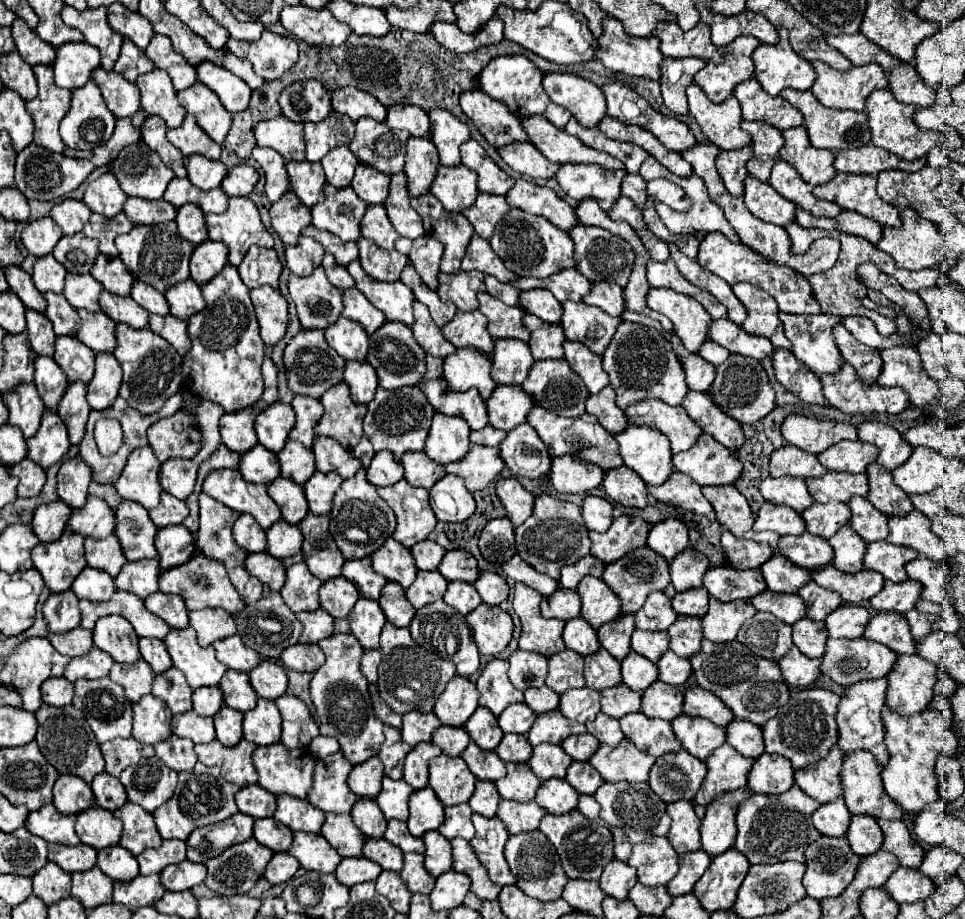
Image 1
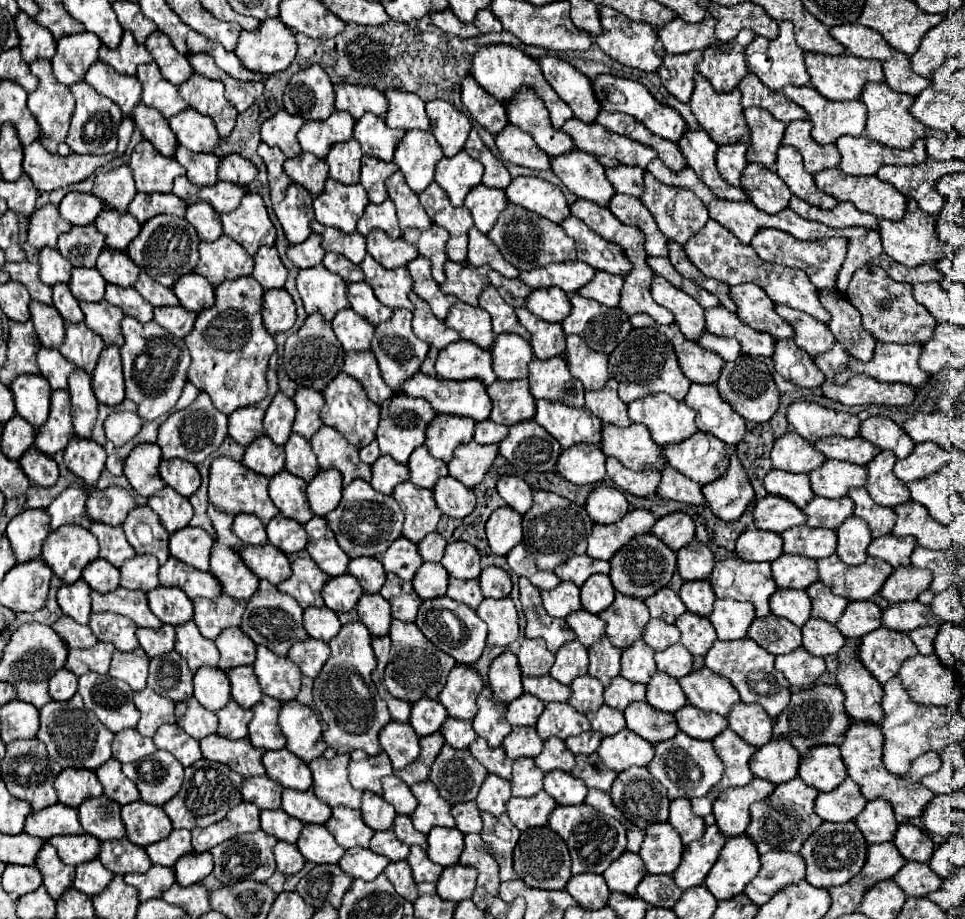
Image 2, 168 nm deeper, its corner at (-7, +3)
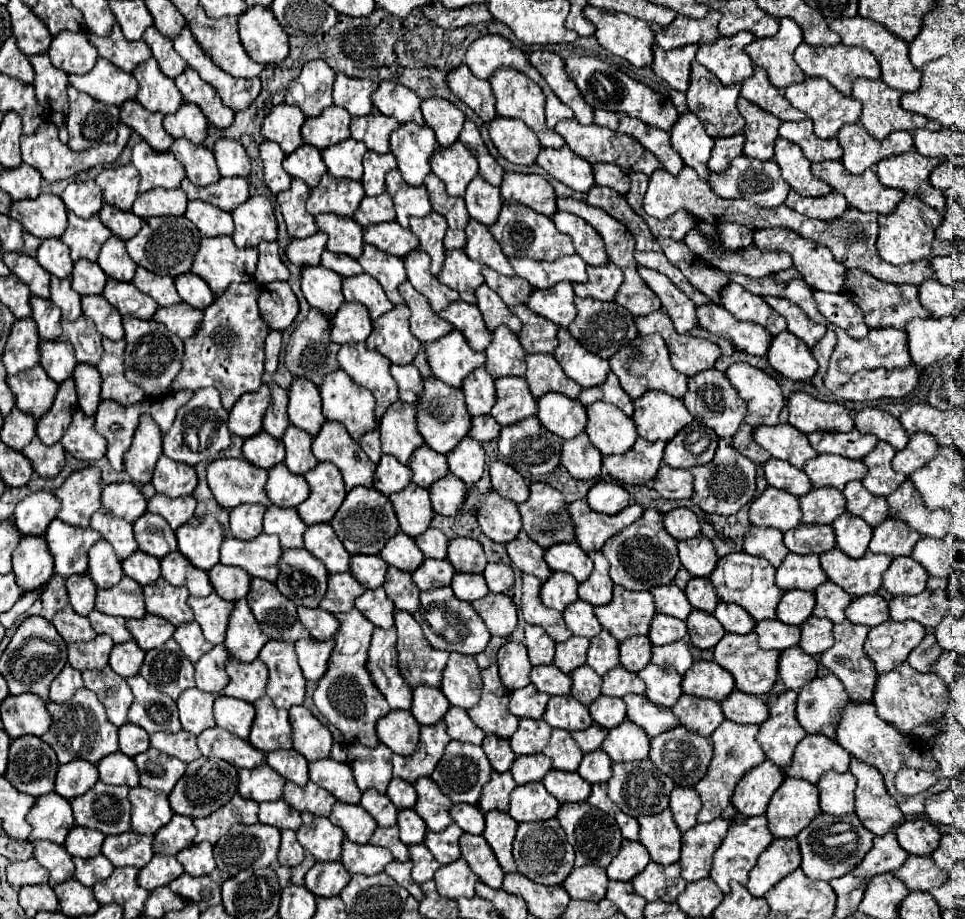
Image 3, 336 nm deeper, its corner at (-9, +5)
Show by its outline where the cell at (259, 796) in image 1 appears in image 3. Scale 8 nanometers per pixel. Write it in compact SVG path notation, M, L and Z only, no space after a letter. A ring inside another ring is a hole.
M267 762L253 770L239 770L239 794L243 798L255 802L277 800L283 794L283 786L285 778L275 774L275 770L267 766Z

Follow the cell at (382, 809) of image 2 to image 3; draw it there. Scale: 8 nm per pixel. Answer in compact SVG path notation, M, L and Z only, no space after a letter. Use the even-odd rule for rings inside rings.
M365 790L361 798L361 806L375 818L379 826L395 826L397 824L397 808L385 794L375 790Z

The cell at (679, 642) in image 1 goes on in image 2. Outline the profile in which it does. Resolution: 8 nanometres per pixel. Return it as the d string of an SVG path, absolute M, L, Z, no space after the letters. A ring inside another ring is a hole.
M685 612L677 618L677 628L681 630L681 644L693 654L693 656L705 656L711 648L711 644L717 640L715 628L705 616L697 616L691 612Z

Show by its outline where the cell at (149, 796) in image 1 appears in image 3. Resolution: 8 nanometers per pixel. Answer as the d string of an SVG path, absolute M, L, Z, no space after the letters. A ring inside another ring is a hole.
M149 748L147 752L133 758L139 774L141 774L141 786L149 790L161 790L169 794L175 786L175 782L185 772L185 762L167 756L155 748Z

